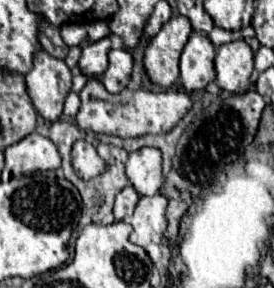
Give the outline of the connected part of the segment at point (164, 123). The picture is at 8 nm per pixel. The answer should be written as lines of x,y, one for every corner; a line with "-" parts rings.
90,77
84,89
80,91
80,111
76,115
76,123
80,129
90,129
94,133
110,133
116,137
140,137
146,133
168,133
176,127
176,123
190,111
192,99
188,93
182,91
148,91
138,89
132,91
130,99
122,99
120,95
112,95
104,89
102,81
98,77

